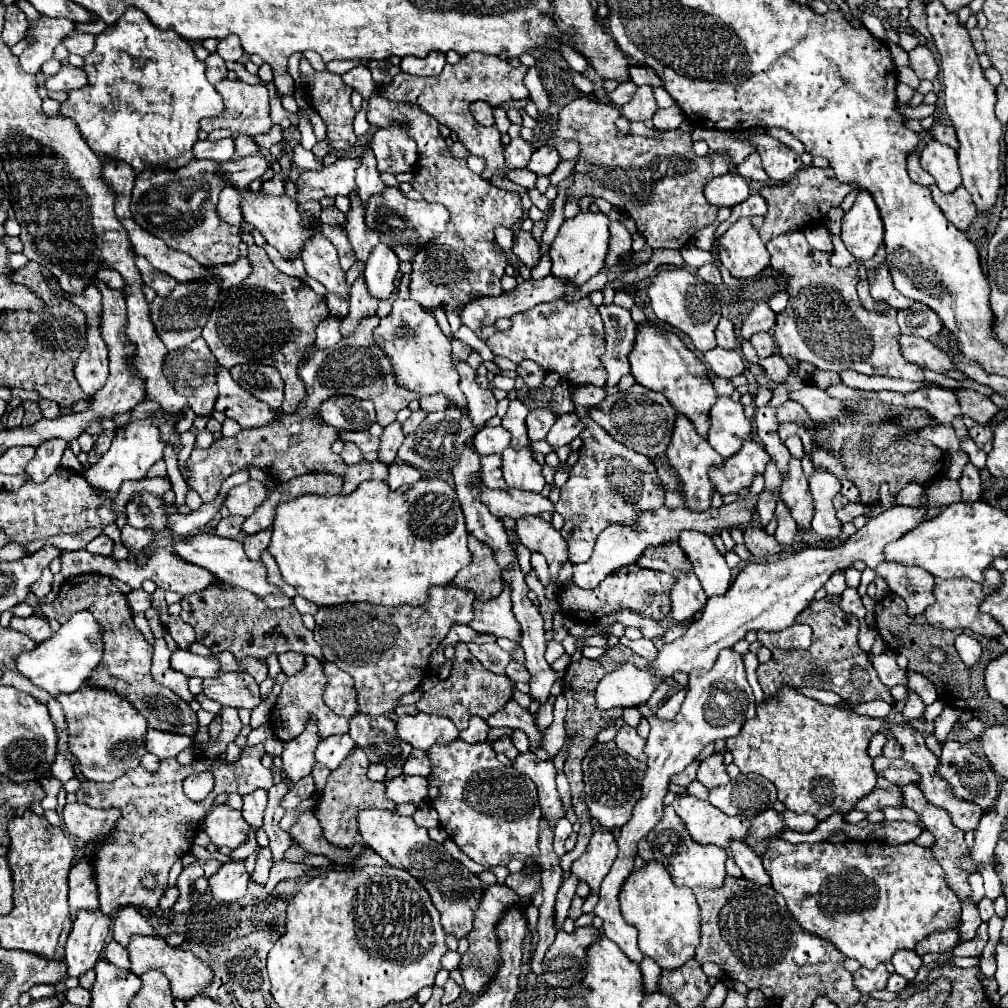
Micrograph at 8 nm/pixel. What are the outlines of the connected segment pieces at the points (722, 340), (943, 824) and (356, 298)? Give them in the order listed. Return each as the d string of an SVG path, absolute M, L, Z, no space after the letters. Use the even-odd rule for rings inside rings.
M721 318L715 334L717 334L717 344L719 344L721 348L725 348L725 350L739 350L739 348L741 348L741 340L737 338L731 320Z
M913 784L903 786L903 802L905 802L907 808L911 808L913 812L917 812L917 814L921 816L921 826L923 826L925 830L933 832L933 836L935 836L935 840L937 840L935 846L933 846L933 856L937 858L937 862L939 862L941 868L945 870L947 880L949 880L949 886L955 890L955 894L959 896L961 902L963 902L963 900L969 900L969 898L971 898L971 888L969 888L969 880L967 880L969 872L967 872L967 870L961 870L961 866L957 864L957 860L963 858L965 852L969 852L969 848L967 848L965 840L963 840L963 832L957 830L957 826L953 826L953 822L951 822L949 814L945 814L945 810L941 810L941 808L937 808L937 806L929 806L929 802L925 802L925 796L921 794L921 790L919 790L917 786L913 786Z
M363 276L351 286L349 294L349 314L341 320L341 336L349 336L357 330L359 322L377 312L377 300L369 294Z

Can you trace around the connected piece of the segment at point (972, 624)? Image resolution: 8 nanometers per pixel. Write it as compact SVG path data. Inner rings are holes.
M987 568L985 570L985 582L979 584L979 582L973 582L969 578L953 578L953 580L943 580L943 582L937 582L935 584L935 604L929 606L925 610L925 618L931 626L935 628L943 628L943 630L955 630L955 628L969 628L973 630L975 634L981 634L981 636L989 636L989 638L999 638L1001 634L1005 634L1003 626L991 616L991 614L981 614L979 612L979 606L981 602L993 594L995 590L1001 588L1001 574L995 570L995 568Z

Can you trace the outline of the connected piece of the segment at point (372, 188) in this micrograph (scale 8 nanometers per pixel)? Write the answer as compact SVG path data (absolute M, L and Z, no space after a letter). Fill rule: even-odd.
M367 150L361 156L361 166L357 168L357 190L363 204L367 204L369 196L381 194L385 190L385 184L381 182L381 174L373 158L373 150Z

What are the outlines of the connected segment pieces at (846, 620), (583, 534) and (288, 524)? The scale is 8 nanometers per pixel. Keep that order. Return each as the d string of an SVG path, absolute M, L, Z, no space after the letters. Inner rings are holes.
M827 594L821 602L813 602L797 616L797 622L805 622L813 628L813 644L807 650L773 650L771 660L757 666L757 678L765 696L775 696L781 686L809 686L831 690L851 704L871 702L877 698L891 704L889 688L877 678L869 654L859 648L859 620L839 608L839 596Z
M573 384L573 388L575 390L571 394L571 400L575 404L575 414L581 418L581 422L585 422L585 430L579 436L583 440L583 446L579 448L579 460L573 464L573 470L569 472L569 480L561 488L561 498L557 502L557 512L565 518L565 526L561 530L561 536L565 538L565 542L569 546L569 560L573 564L579 564L579 562L587 562L591 558L597 536L609 524L621 522L625 526L633 526L639 512L659 510L663 506L663 486L661 486L661 480L657 478L657 470L655 470L653 462L649 462L649 458L629 450L627 446L621 446L601 426L597 426L597 422L593 422L589 418L589 410L605 398L605 390L597 388L597 386L577 386L577 384Z
M439 478L419 480L407 490L391 490L387 482L367 480L347 496L299 496L277 508L269 554L275 558L281 576L297 588L297 594L317 606L345 602L371 602L385 606L421 606L433 586L447 586L455 574L469 566L465 516L455 490Z

